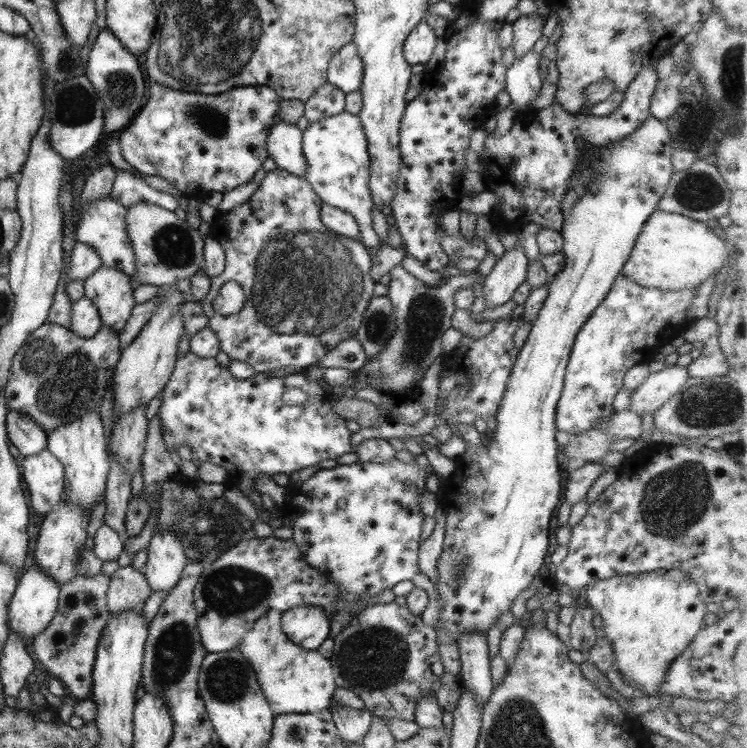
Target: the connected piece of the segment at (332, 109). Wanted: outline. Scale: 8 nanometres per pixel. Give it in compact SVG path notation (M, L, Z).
M325 83L315 89L303 103L303 116L309 123L319 119L330 117L344 111L345 94L332 84Z

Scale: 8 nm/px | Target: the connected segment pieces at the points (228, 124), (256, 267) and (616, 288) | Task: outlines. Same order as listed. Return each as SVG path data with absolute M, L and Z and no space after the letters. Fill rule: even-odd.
M148 82L147 98L145 105L120 132L118 139L123 160L141 174L160 176L167 180L183 196L199 197L233 190L239 184L249 182L268 156L265 139L268 128L279 121L277 104L280 99L267 86L238 86L211 95L181 92Z
M276 168L272 171L267 171L261 181L258 182L256 190L249 196L249 198L229 211L219 212L215 211L213 219L210 221L209 236L214 238L223 249L224 252L224 269L221 274L210 277L210 287L207 289L207 294L203 296L203 300L198 302L201 306L203 315L207 317L207 328L215 334L218 341L219 350L225 352L227 357L231 360L239 360L245 362L247 366L258 374L273 376L275 370L281 368L288 369L301 369L306 371L311 365L315 365L321 357L325 356L329 350L333 349L340 341L352 338L360 323L363 320L363 312L369 304L369 299L373 298L374 282L369 278L369 269L371 268L371 259L368 255L367 249L356 238L345 238L338 236L331 231L324 228L323 223L320 221L320 205L321 202L317 195L311 190L309 183L305 177L295 176L286 170ZM232 280L239 284L242 288L245 303L241 311L237 314L229 315L229 317L221 317L213 313L211 309L211 302L217 296L217 289L223 284Z
M621 274L614 278L605 299L591 312L575 336L575 342L573 342L565 368L560 397L556 402L554 418L556 430L563 430L572 436L577 435L592 429L598 418L608 418L615 411L612 407L613 396L622 388L623 376L627 370L637 364L652 360L658 348L668 350L686 337L687 330L691 326L691 322L687 323L686 320L687 308L691 308L689 305L695 296L696 289L697 286L662 292L637 285Z

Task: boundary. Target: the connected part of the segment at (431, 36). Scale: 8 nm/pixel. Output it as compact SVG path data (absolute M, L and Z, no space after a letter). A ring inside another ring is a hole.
M419 21L413 30L407 35L405 39L402 55L405 62L413 66L413 64L425 64L433 52L435 46L435 33L429 25L424 21Z

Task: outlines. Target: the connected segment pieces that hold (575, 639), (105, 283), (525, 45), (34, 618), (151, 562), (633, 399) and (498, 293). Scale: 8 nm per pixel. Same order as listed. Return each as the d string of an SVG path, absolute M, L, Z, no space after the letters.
M577 604L572 621L568 624L570 630L568 634L569 644L566 648L567 650L577 650L584 658L599 636L598 630L591 626L591 617L594 613L591 607L587 608L587 606L583 607Z
M100 266L83 282L83 295L97 309L101 326L121 335L133 309L134 288L129 279L114 268Z
M536 13L519 15L511 22L513 36L510 47L515 57L520 57L532 48L533 42L542 35L541 29L544 22L545 19Z
M36 564L31 566L25 574L19 578L14 593L8 602L7 626L10 632L14 632L21 638L35 638L47 628L56 611L58 603L59 586L49 579Z
M169 529L155 531L149 539L147 560L141 573L153 591L170 588L179 582L183 566L188 561L185 545L178 536Z
M675 365L649 374L641 386L637 386L630 394L628 409L639 417L643 414L652 414L679 391L687 380L687 368Z
M519 241L509 250L503 251L482 280L481 296L485 299L485 308L501 306L512 298L517 286L525 280L528 261Z

